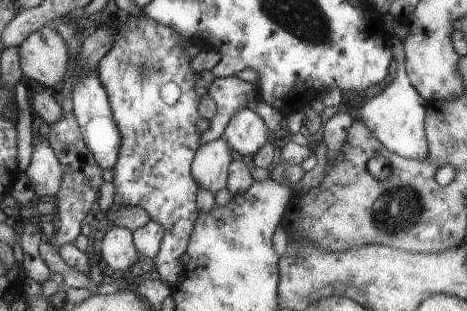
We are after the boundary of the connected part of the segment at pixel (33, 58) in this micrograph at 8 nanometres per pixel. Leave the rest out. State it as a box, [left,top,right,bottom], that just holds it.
[16,25,69,88]

